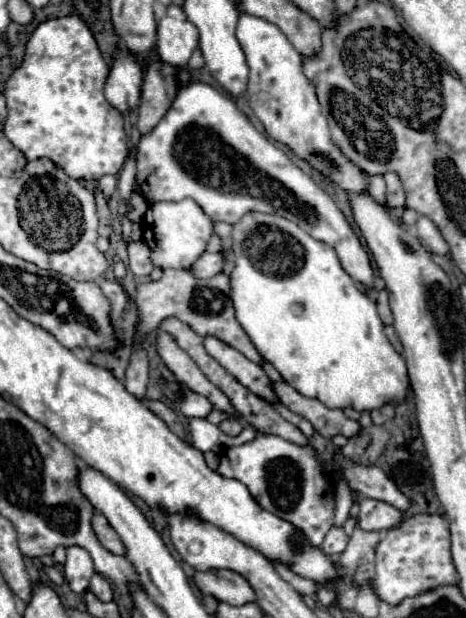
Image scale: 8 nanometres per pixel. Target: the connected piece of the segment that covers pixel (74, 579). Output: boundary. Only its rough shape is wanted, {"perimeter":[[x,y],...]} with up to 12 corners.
{"perimeter":[[69,547],[65,581],[75,593],[87,591],[95,573],[85,549]]}

